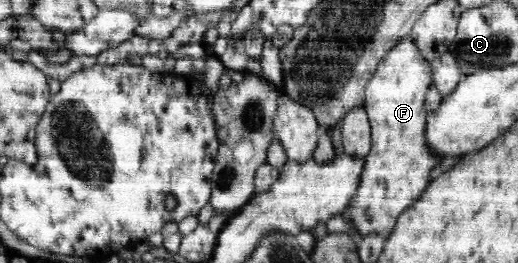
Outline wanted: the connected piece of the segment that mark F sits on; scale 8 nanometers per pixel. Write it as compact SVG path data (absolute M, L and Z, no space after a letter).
M409 35L399 39L377 63L377 70L365 86L365 103L362 105L371 125L372 138L363 183L351 209L326 222L329 233L344 231L352 236L357 231L362 238L379 233L385 241L401 213L416 203L417 197L431 183L430 172L440 165L438 158L430 154L424 139L428 113L424 101L432 83L430 62Z

